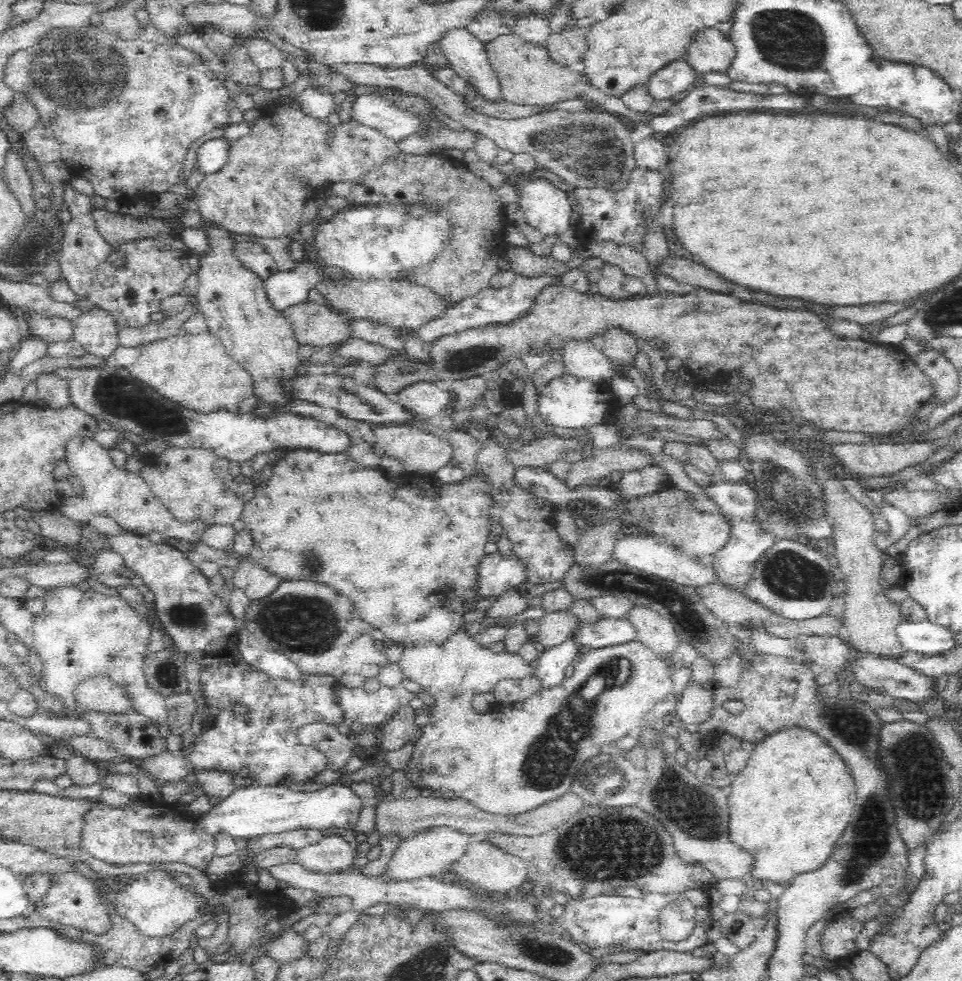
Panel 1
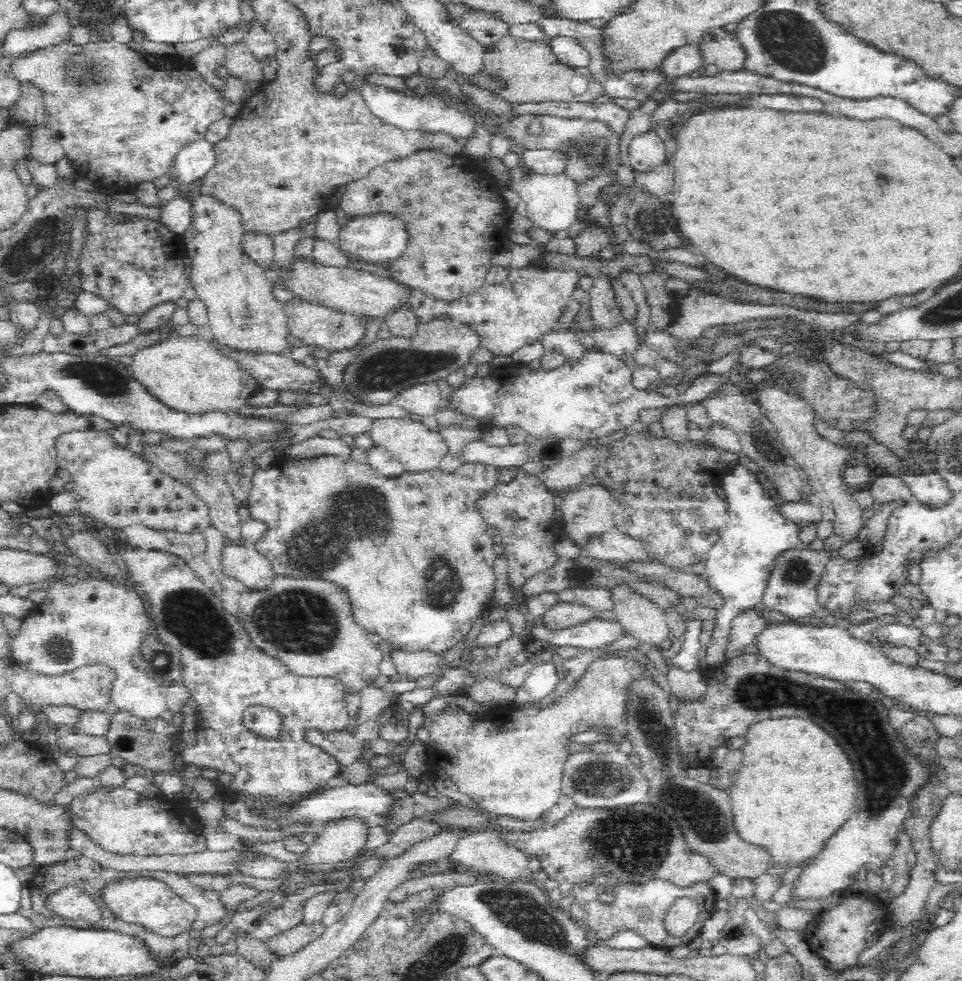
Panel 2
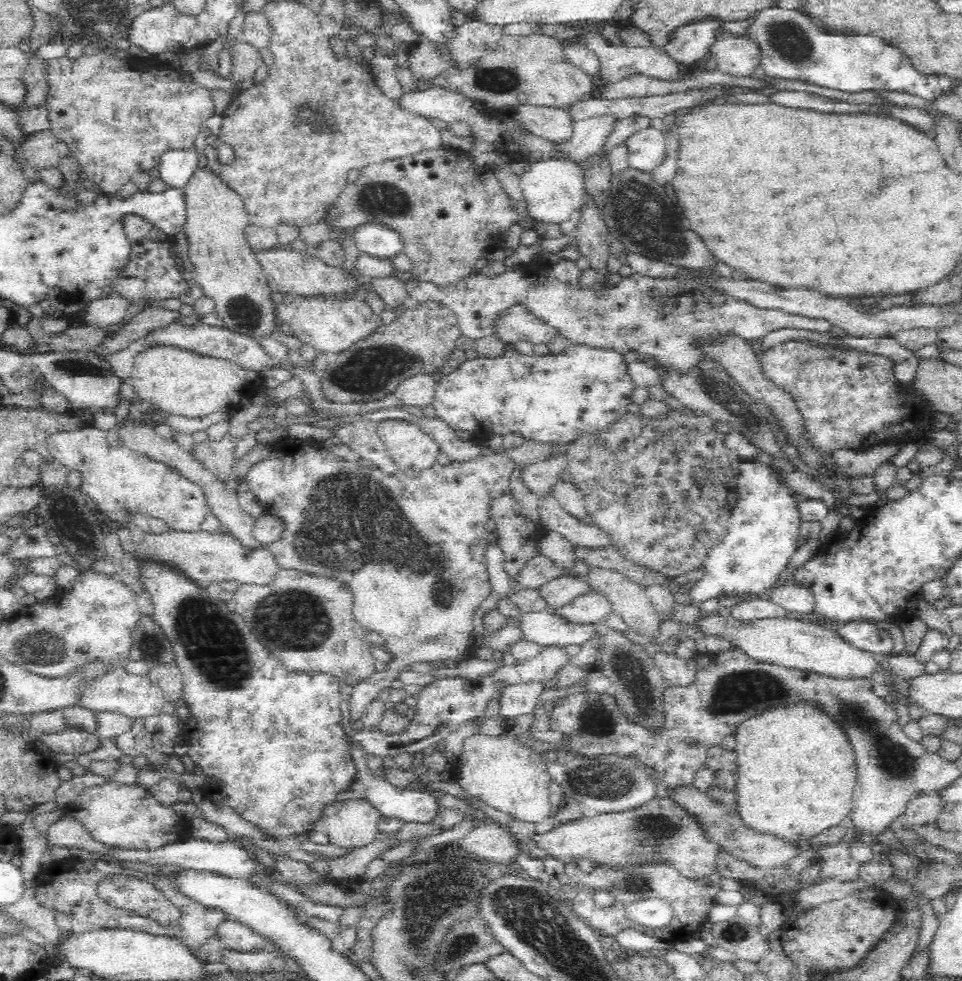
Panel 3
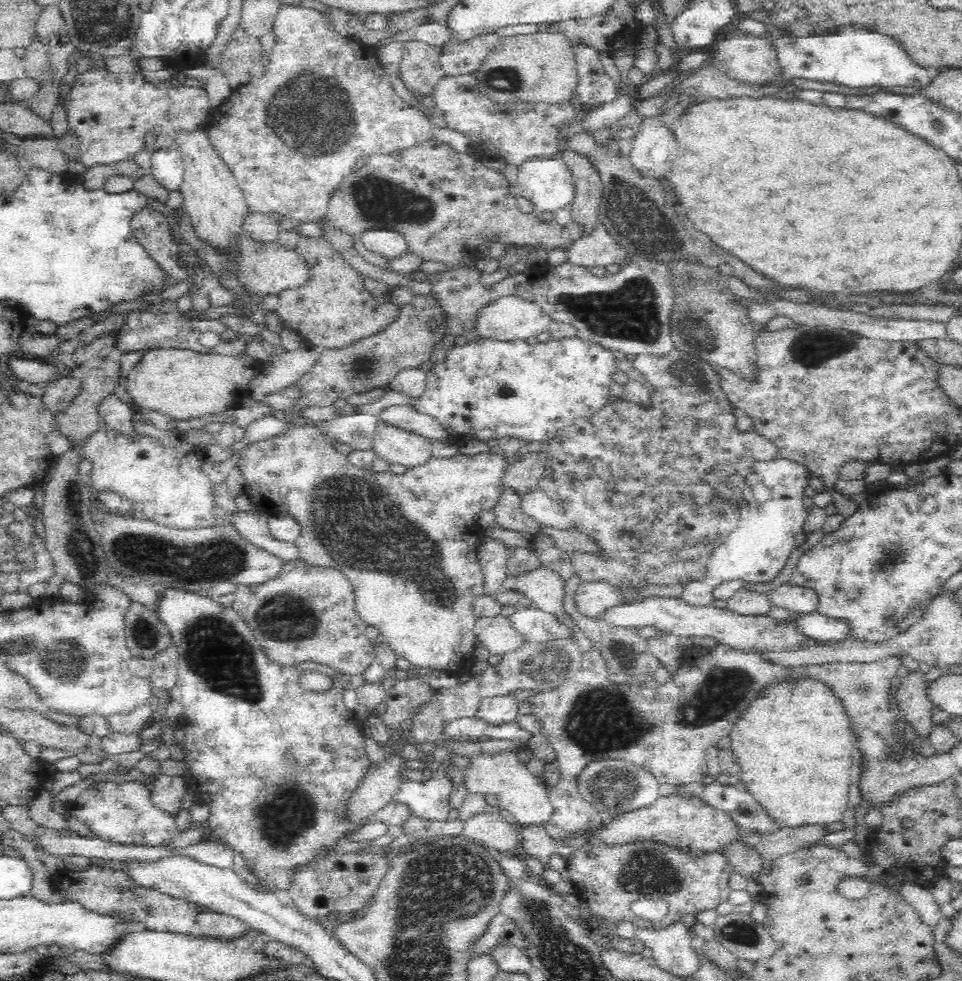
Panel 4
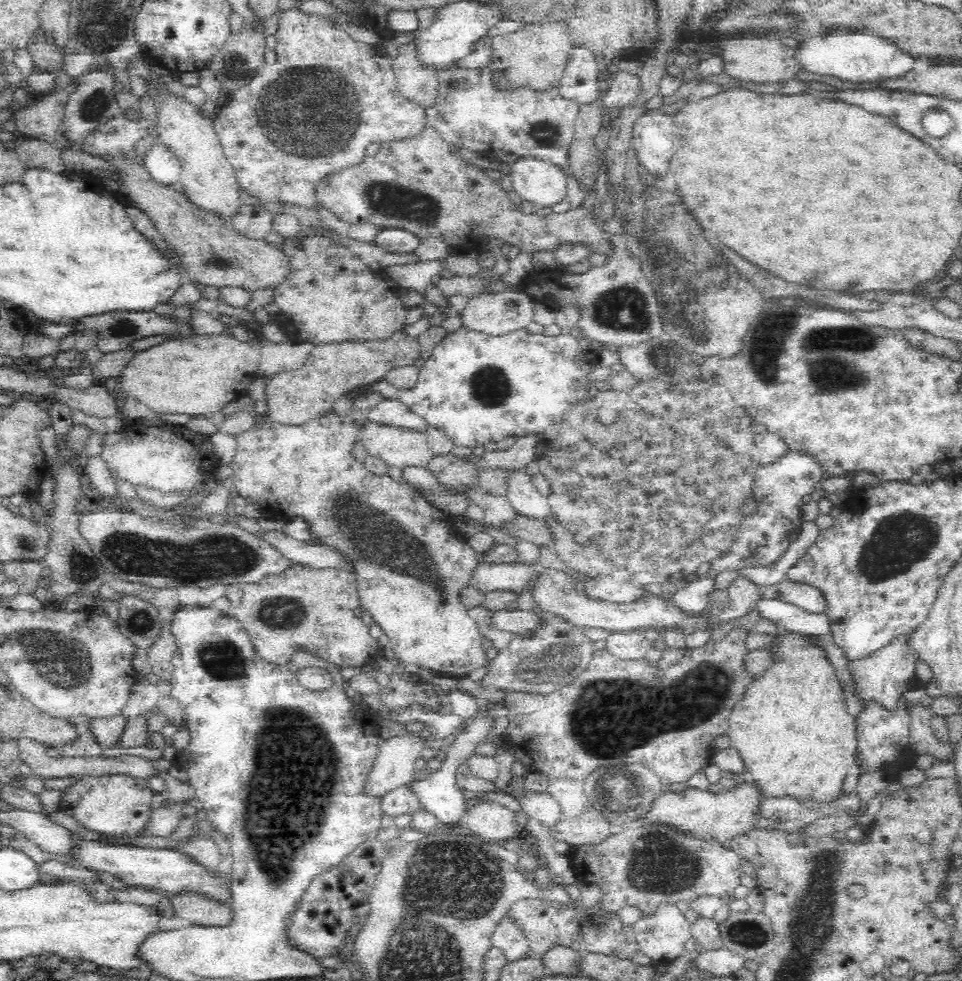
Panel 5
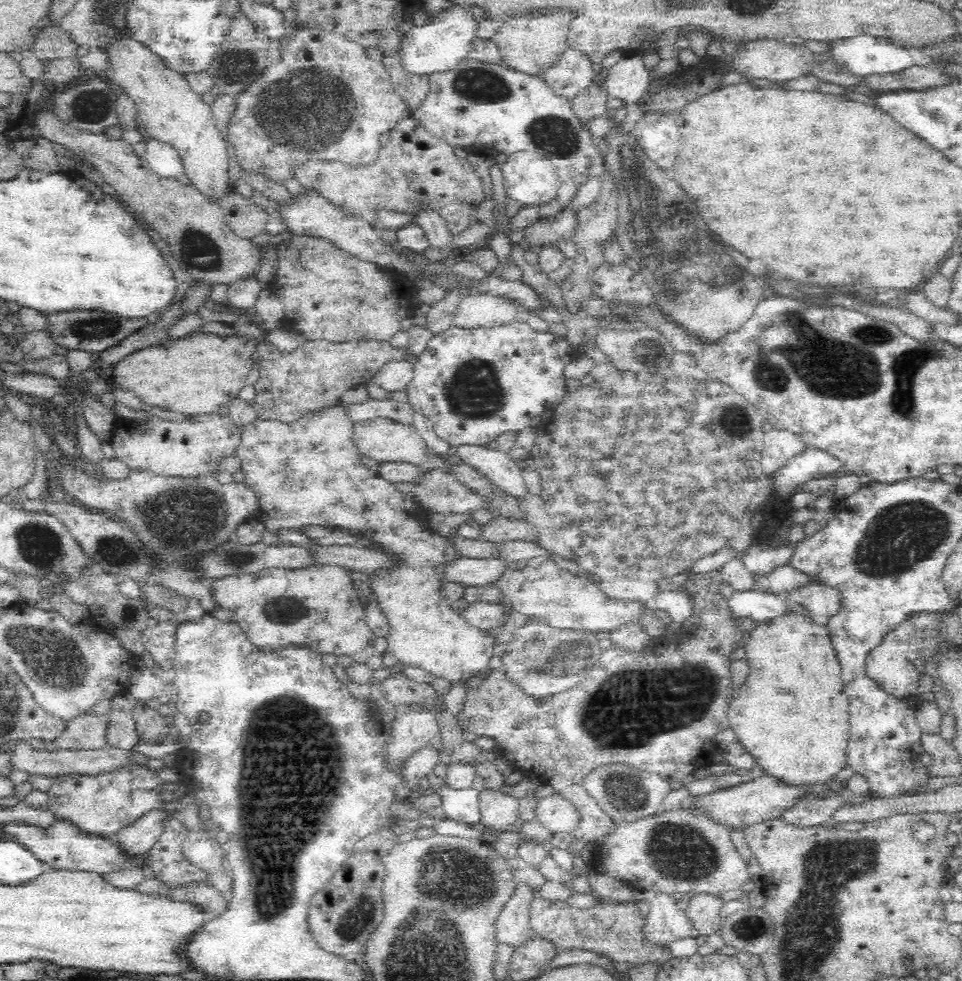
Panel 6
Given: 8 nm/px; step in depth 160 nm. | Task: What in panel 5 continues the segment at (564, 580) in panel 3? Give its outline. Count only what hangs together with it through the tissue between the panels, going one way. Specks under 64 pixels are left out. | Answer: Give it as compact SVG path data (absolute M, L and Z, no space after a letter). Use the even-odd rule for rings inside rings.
M514 562L476 563L470 571L468 586L482 593L495 590L523 592L532 587L538 574L534 565Z

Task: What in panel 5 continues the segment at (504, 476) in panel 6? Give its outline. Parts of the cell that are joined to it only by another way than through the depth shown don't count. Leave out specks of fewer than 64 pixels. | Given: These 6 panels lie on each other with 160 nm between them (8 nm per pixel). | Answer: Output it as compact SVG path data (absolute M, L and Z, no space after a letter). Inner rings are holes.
M514 470L505 478L507 493L511 507L521 515L528 518L543 519L552 516L547 497L542 496L532 484L531 475L525 470Z

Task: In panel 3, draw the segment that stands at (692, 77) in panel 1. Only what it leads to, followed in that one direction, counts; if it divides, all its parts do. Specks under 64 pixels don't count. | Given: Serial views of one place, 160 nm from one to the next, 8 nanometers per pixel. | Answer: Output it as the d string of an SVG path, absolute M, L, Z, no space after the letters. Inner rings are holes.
M702 17L676 28L665 51L685 69L691 69L701 58L710 54L710 46L716 42L722 21L714 17Z

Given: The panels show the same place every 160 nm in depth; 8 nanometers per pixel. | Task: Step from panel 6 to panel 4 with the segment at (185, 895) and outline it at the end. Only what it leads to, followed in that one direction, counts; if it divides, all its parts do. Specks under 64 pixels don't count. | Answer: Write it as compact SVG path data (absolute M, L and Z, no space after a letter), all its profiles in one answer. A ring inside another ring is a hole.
M196 906L195 921L201 933L206 937L222 937L233 939L249 929L248 923L226 913L210 912L206 908Z

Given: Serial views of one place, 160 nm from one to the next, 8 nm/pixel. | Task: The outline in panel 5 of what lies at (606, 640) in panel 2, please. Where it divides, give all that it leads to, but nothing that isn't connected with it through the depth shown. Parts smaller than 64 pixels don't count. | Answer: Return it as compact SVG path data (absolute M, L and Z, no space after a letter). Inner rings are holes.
M502 609L489 612L490 628L508 631L512 634L529 633L538 624L540 624L540 617L535 611Z

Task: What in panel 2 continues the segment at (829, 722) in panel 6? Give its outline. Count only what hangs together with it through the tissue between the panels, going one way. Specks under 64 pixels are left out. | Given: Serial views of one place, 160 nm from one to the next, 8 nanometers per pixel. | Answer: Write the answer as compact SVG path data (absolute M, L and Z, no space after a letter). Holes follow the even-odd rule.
M788 716L762 720L746 729L744 738L742 762L729 794L734 826L742 839L769 850L776 869L807 865L856 808L857 781L852 762L826 729L812 720Z

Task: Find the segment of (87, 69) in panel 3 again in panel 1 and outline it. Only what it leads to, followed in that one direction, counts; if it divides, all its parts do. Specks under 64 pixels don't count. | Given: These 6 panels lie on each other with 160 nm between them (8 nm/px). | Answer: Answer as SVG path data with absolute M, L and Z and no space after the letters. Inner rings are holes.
M88 23L80 28L56 28L50 30L44 35L44 39L35 46L26 50L18 50L10 56L4 68L4 82L14 92L23 92L32 99L32 103L36 105L38 114L41 118L41 125L47 125L53 130L55 139L61 145L61 158L66 163L70 181L74 178L86 178L92 184L95 193L104 198L129 198L134 199L140 194L144 196L152 196L166 192L166 188L170 184L180 182L180 170L188 149L198 138L202 138L204 134L218 130L230 123L230 110L228 110L228 90L224 83L216 79L216 75L206 65L201 57L195 52L190 52L179 45L170 47L162 43L139 39L136 41L124 42L119 40L111 31L102 26L91 26Z

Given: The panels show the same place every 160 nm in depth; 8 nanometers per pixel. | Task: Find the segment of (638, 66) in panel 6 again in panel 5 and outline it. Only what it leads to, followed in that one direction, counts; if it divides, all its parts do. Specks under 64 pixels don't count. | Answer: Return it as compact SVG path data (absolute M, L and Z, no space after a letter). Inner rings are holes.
M620 70L610 75L611 83L607 85L607 92L601 98L604 106L609 108L624 109L632 103L640 94L640 77L638 74L630 74L626 70Z

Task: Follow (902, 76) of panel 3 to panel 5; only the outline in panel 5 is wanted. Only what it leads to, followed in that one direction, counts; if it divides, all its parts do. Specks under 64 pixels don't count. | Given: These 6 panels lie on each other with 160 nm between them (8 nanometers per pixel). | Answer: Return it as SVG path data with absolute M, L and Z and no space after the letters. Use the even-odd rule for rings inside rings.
M836 26L828 30L828 34L812 39L806 39L796 49L796 59L804 65L804 70L810 73L834 74L842 80L850 82L868 82L868 80L888 80L905 75L914 68L915 58L902 52L897 44L890 40L868 36L865 33L852 33L847 28Z

